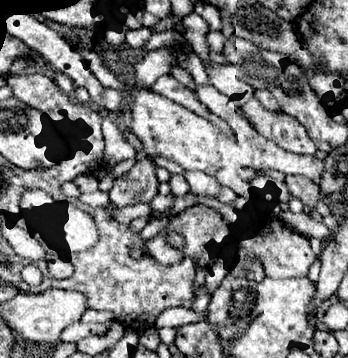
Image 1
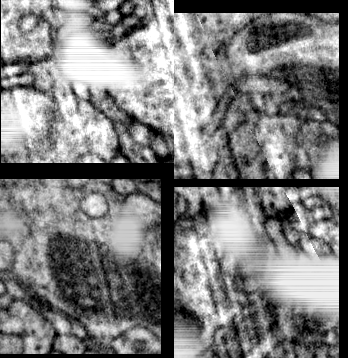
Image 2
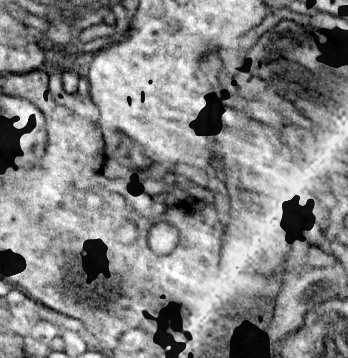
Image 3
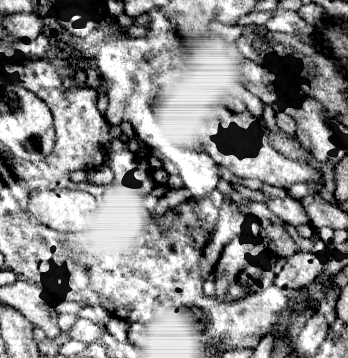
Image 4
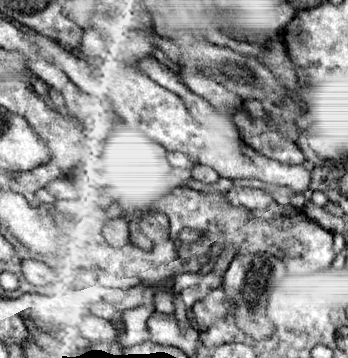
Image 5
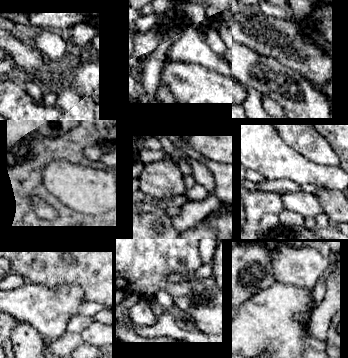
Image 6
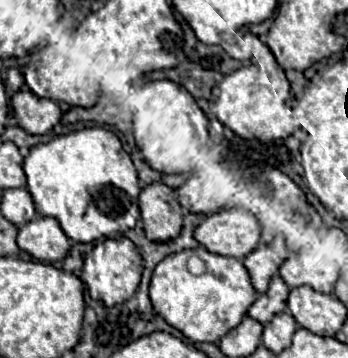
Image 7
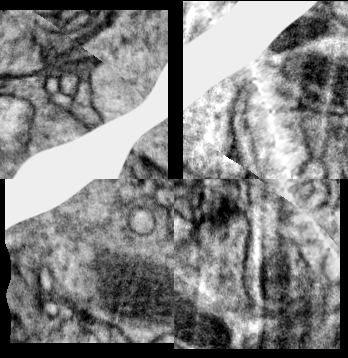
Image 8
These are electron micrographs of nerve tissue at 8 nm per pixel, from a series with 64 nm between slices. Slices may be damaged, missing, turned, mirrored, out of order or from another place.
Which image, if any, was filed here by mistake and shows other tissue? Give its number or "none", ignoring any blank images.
7

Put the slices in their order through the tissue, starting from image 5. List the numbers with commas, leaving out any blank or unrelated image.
5, 1, 6, 4, 3, 8, 2

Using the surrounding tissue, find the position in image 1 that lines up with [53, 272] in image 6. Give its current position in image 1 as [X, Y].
[47, 283]

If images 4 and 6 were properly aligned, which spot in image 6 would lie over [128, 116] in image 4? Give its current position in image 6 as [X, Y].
[154, 91]

